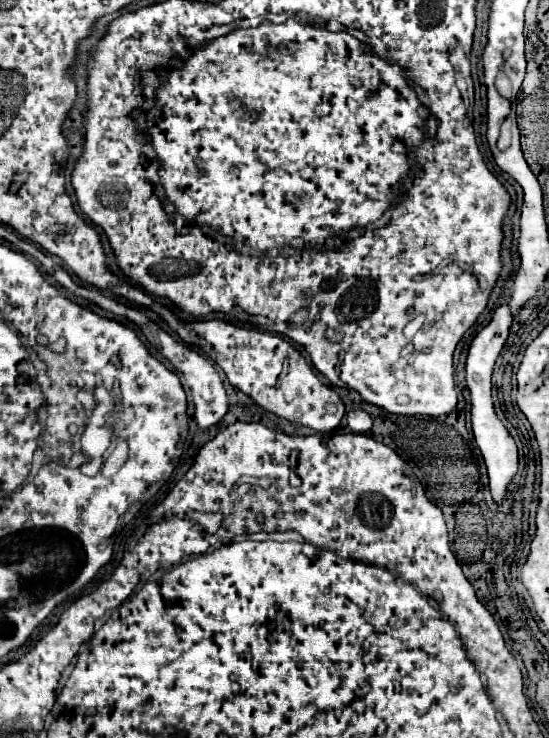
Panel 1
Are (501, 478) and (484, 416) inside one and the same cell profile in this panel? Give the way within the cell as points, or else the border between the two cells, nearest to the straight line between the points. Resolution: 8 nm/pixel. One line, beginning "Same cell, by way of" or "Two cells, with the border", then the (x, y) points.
Same cell, by way of (500, 447)

